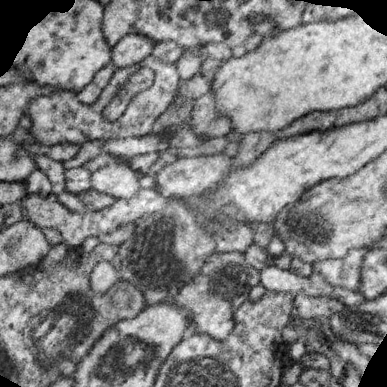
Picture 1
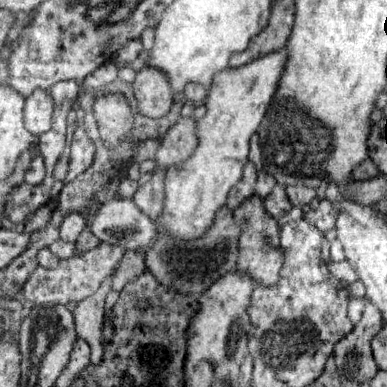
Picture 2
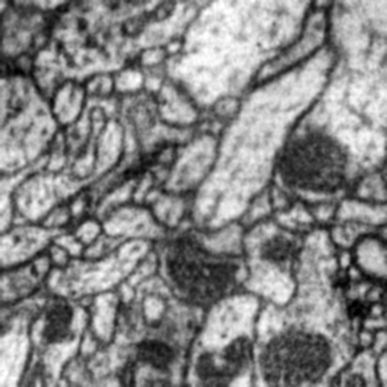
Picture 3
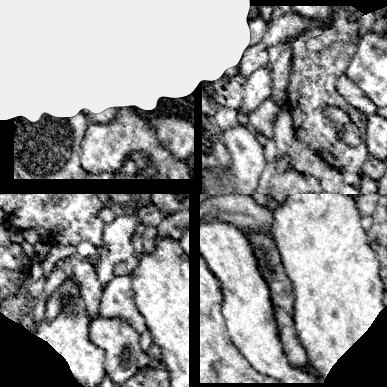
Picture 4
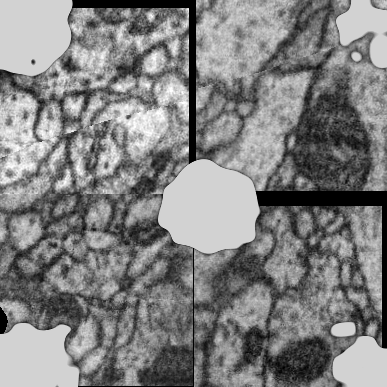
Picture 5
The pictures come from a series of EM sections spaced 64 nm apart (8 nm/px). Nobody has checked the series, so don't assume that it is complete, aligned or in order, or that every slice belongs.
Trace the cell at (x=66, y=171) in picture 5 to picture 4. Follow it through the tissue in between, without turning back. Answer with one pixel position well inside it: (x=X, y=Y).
(x=347, y=90)

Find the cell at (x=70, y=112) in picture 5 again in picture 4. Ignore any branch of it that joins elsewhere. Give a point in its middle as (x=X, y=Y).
(x=372, y=168)

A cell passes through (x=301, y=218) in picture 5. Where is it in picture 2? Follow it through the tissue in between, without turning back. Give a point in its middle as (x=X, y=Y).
(x=277, y=203)

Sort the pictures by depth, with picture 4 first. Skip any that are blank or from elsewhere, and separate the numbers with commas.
4, 1, 3, 2, 5

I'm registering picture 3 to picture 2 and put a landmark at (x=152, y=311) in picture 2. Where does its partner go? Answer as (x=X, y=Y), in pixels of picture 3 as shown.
(x=164, y=315)

